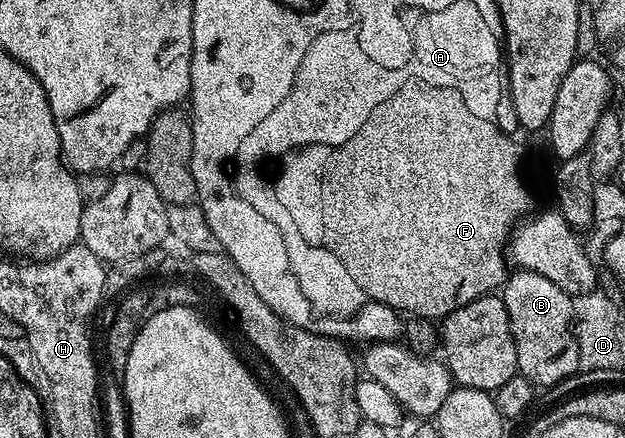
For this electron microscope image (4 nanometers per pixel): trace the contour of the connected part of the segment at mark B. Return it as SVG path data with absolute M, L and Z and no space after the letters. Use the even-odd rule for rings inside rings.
M529 269L513 272L502 286L506 315L510 319L510 331L516 344L519 376L531 381L533 386L549 387L566 380L579 370L578 343L573 337L573 298L558 283L550 283L546 275L538 275Z

